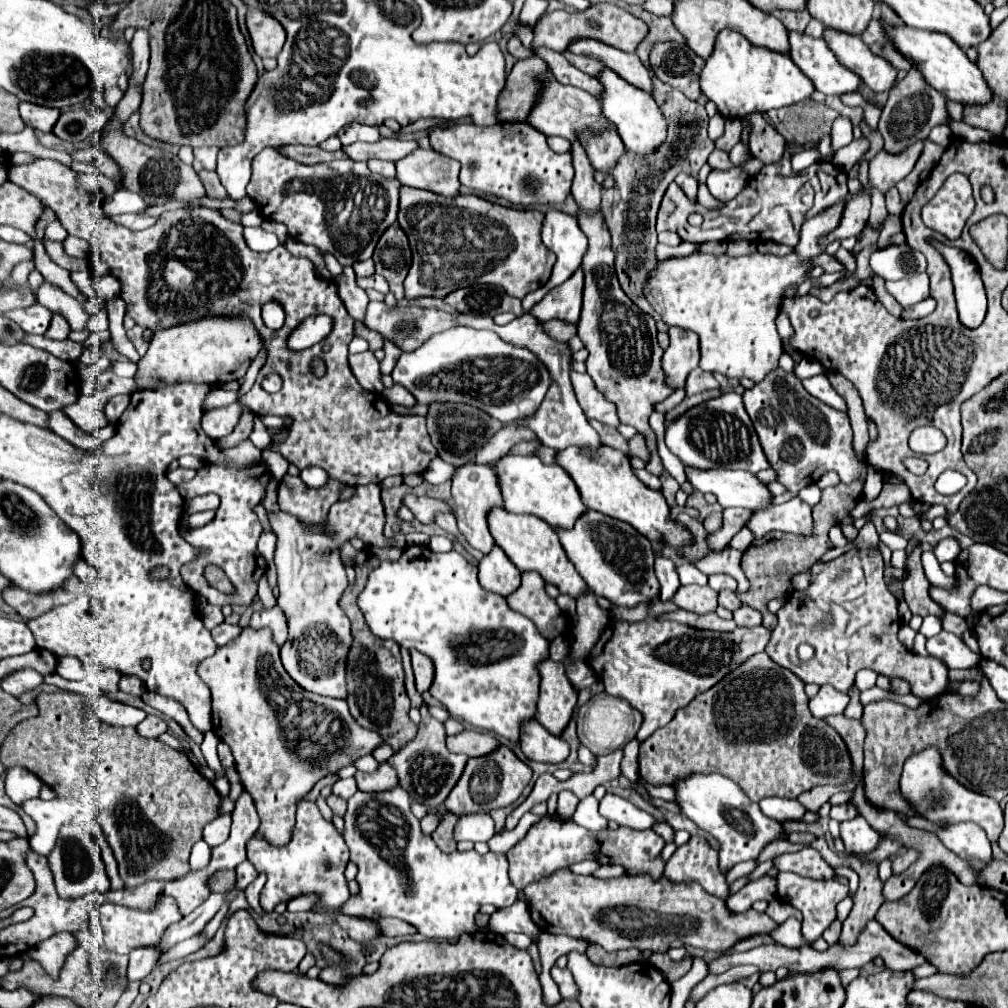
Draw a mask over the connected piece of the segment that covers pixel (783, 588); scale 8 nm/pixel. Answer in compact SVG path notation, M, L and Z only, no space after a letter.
M782 534L782 538L774 538L774 540L768 540L772 536L766 536L764 540L756 540L746 552L744 552L744 558L742 558L742 570L746 574L746 578L750 580L750 588L746 594L738 594L738 598L746 604L746 606L752 606L754 610L758 610L762 614L762 626L766 630L774 630L774 624L776 624L776 614L768 612L766 604L772 600L772 598L782 598L782 596L788 596L790 590L792 590L792 576L798 574L798 572L808 572L808 568L812 564L816 564L816 554L826 554L832 544L830 540L828 542L814 542L810 536L800 536L800 540L792 534Z

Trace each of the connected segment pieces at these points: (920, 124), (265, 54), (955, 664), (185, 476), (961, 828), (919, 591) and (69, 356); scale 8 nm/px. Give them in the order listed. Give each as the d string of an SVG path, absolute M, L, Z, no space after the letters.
M912 68L908 76L894 90L890 90L890 98L882 108L878 130L884 138L884 150L890 154L900 154L910 144L928 138L930 130L936 124L946 124L946 122L948 122L948 112L944 106L944 96L940 92L934 92L934 88L930 88L922 80L922 74L918 74L916 68Z
M250 8L246 14L246 26L252 48L260 58L276 58L278 52L282 52L286 32L282 32L282 24L278 24L278 20L274 20L266 12L254 12Z
M926 644L928 652L936 658L946 660L948 668L976 668L980 656L966 644Z
M176 468L176 470L168 472L168 478L170 478L170 482L174 482L174 484L188 482L188 480L192 480L194 476L196 476L196 470L186 470L186 468Z
M974 822L950 824L946 828L940 828L936 834L948 850L962 856L978 870L984 868L988 864L988 860L992 858L990 840L988 840L986 832Z
M916 540L916 546L914 546L912 554L908 556L908 576L902 582L904 600L910 606L912 614L942 616L942 608L928 594L930 582L928 582L924 570L922 570L920 556L922 556L922 548L920 548L920 540Z
M26 334L26 336L22 338L22 342L34 346L34 348L42 348L42 350L46 350L46 352L50 352L50 354L54 354L56 358L66 360L66 362L76 362L76 360L80 358L80 354L82 354L82 348L84 348L82 344L72 342L70 338L58 342L58 340L52 340L52 338L48 338L48 336L44 336L44 334L40 334L40 336Z

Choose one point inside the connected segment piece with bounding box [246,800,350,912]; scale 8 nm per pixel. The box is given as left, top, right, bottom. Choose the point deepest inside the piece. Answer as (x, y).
(314, 860)

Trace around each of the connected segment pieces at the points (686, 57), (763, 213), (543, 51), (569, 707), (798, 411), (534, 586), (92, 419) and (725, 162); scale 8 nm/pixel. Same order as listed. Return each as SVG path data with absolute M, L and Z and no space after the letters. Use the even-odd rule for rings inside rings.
M656 44L654 52L650 54L650 64L662 82L670 84L672 88L678 88L690 100L700 98L702 90L698 82L700 72L704 68L704 60L694 54L686 44Z
M784 150L784 156L778 162L764 164L762 170L756 176L752 176L748 184L744 186L742 190L744 196L740 192L718 210L704 208L696 200L690 200L676 182L670 184L660 204L656 230L678 232L684 240L696 242L696 244L702 244L708 240L728 242L728 240L738 240L738 238L744 238L750 242L766 242L768 238L774 236L772 242L796 246L800 226L804 224L804 220L808 220L810 216L816 216L818 212L822 212L822 208L830 208L830 204L836 204L842 196L848 194L848 188L846 188L846 174L838 170L834 164L816 162L800 174L792 174L790 158L792 154ZM692 212L704 214L702 226L696 228L688 224L688 216Z
M536 48L536 56L540 56L548 64L548 68L556 80L560 80L562 84L582 88L582 90L586 90L598 98L598 82L594 80L594 76L584 74L578 68L574 68L562 54L558 54L550 48Z
M544 660L538 664L538 672L542 676L540 682L540 700L536 706L536 720L544 724L550 734L562 734L570 716L574 714L574 706L578 700L578 692L566 678L566 670L560 662Z
M774 368L754 388L744 390L742 400L770 468L786 488L786 494L782 498L772 498L772 504L792 500L802 488L818 482L820 476L830 470L834 470L842 482L866 478L866 464L860 464L852 450L852 428L848 416L810 396L794 372Z
M524 572L521 585L506 598L512 610L530 618L540 634L552 642L554 638L568 632L568 620L564 620L564 612L544 590L544 580L538 572Z
M102 382L100 390L92 396L80 396L74 404L64 406L62 412L84 432L96 432L96 428L106 426L106 414L104 414L104 406L108 404L108 400L118 394L114 390L114 382Z
M718 148L710 154L708 164L710 164L714 170L726 170L726 168L732 166L732 162L730 162L730 158L728 158L728 152L726 152L726 150L718 150Z

